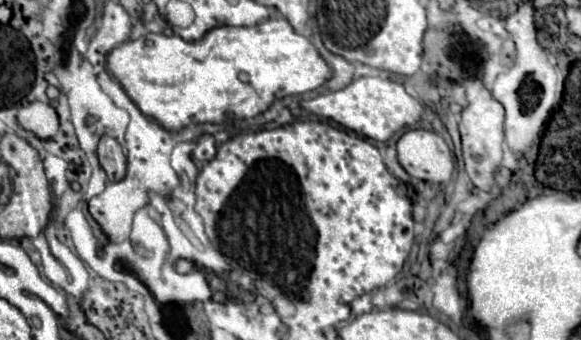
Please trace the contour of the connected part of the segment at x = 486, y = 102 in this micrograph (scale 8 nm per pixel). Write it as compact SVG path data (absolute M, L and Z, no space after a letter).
M469 77L465 81L461 81L463 89L465 89L465 97L467 97L467 107L463 109L463 119L459 123L459 133L461 133L461 143L463 143L463 159L465 159L465 167L467 173L473 181L473 185L481 191L489 191L489 187L493 185L493 173L497 169L497 165L501 163L503 151L501 151L501 143L503 143L503 105L491 97L489 89L483 85L483 81L479 77Z

